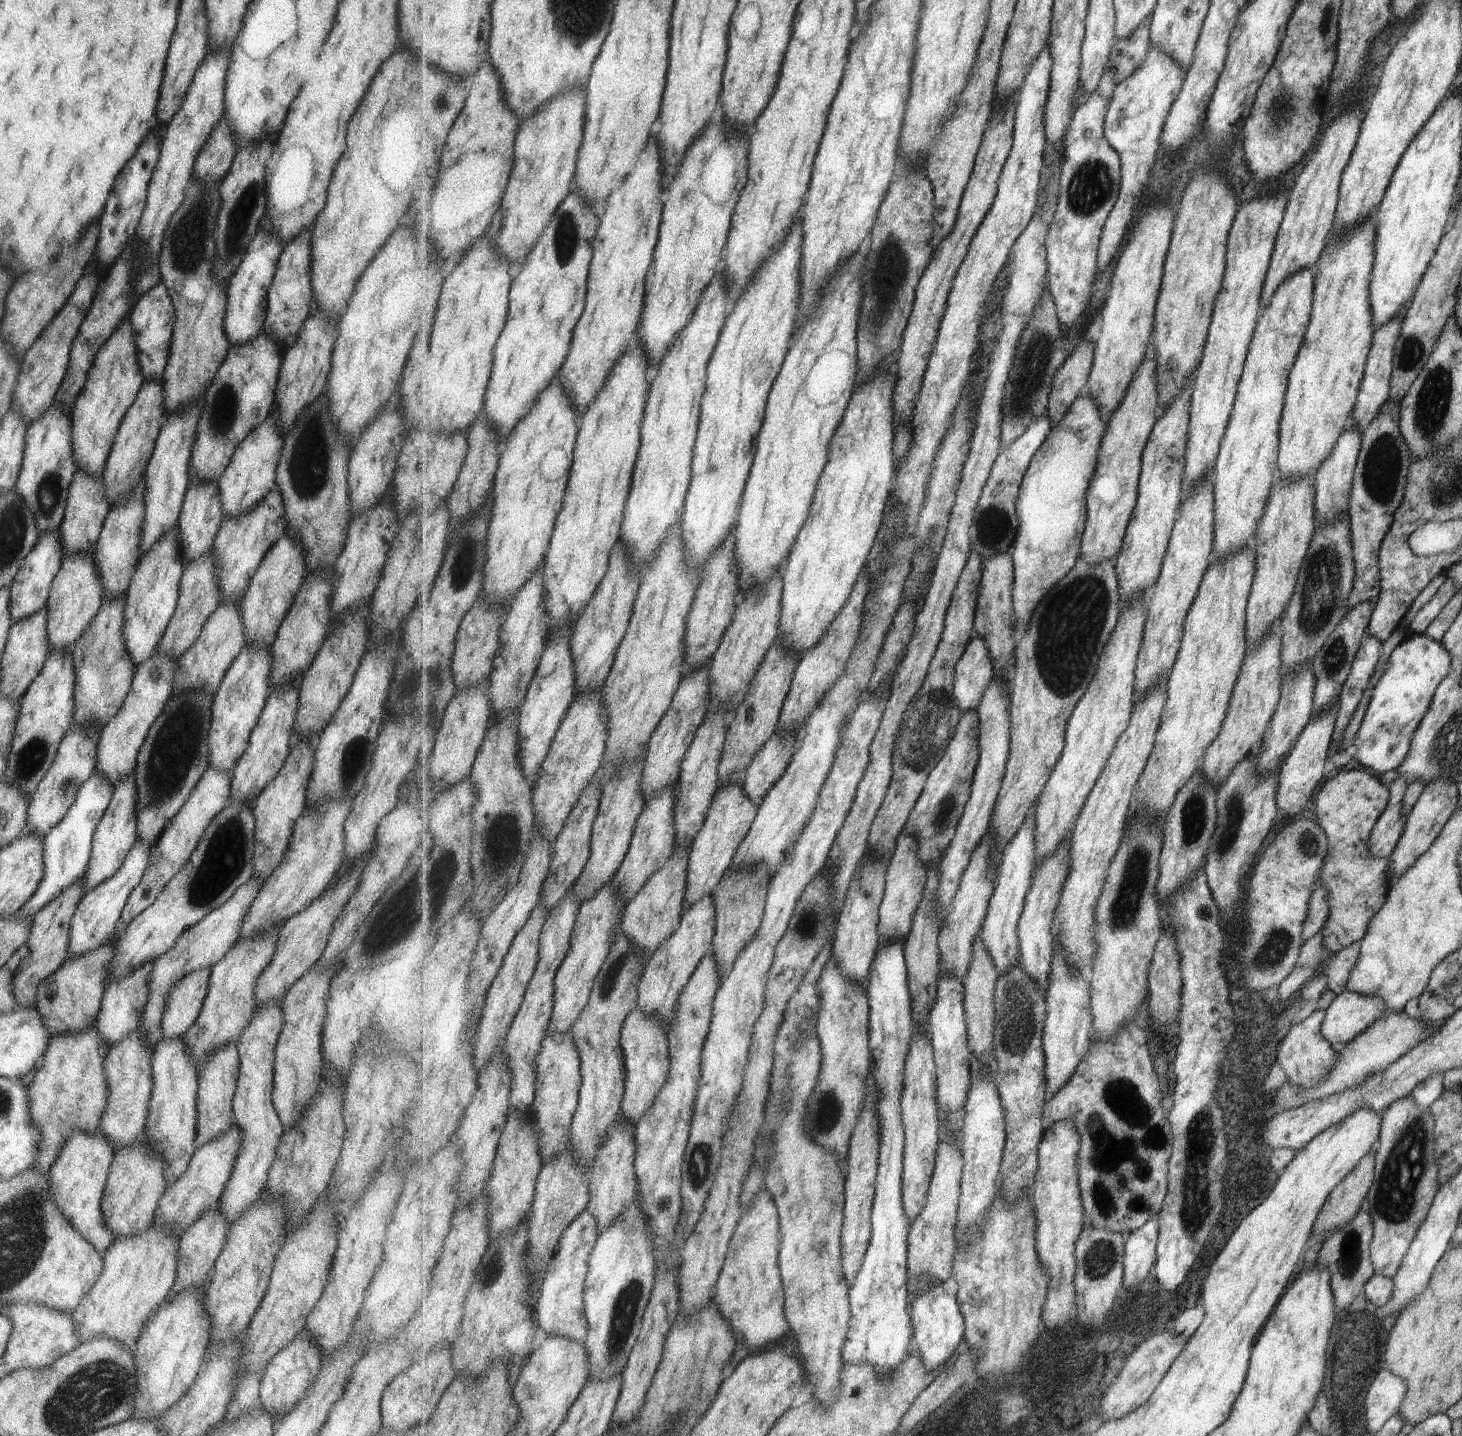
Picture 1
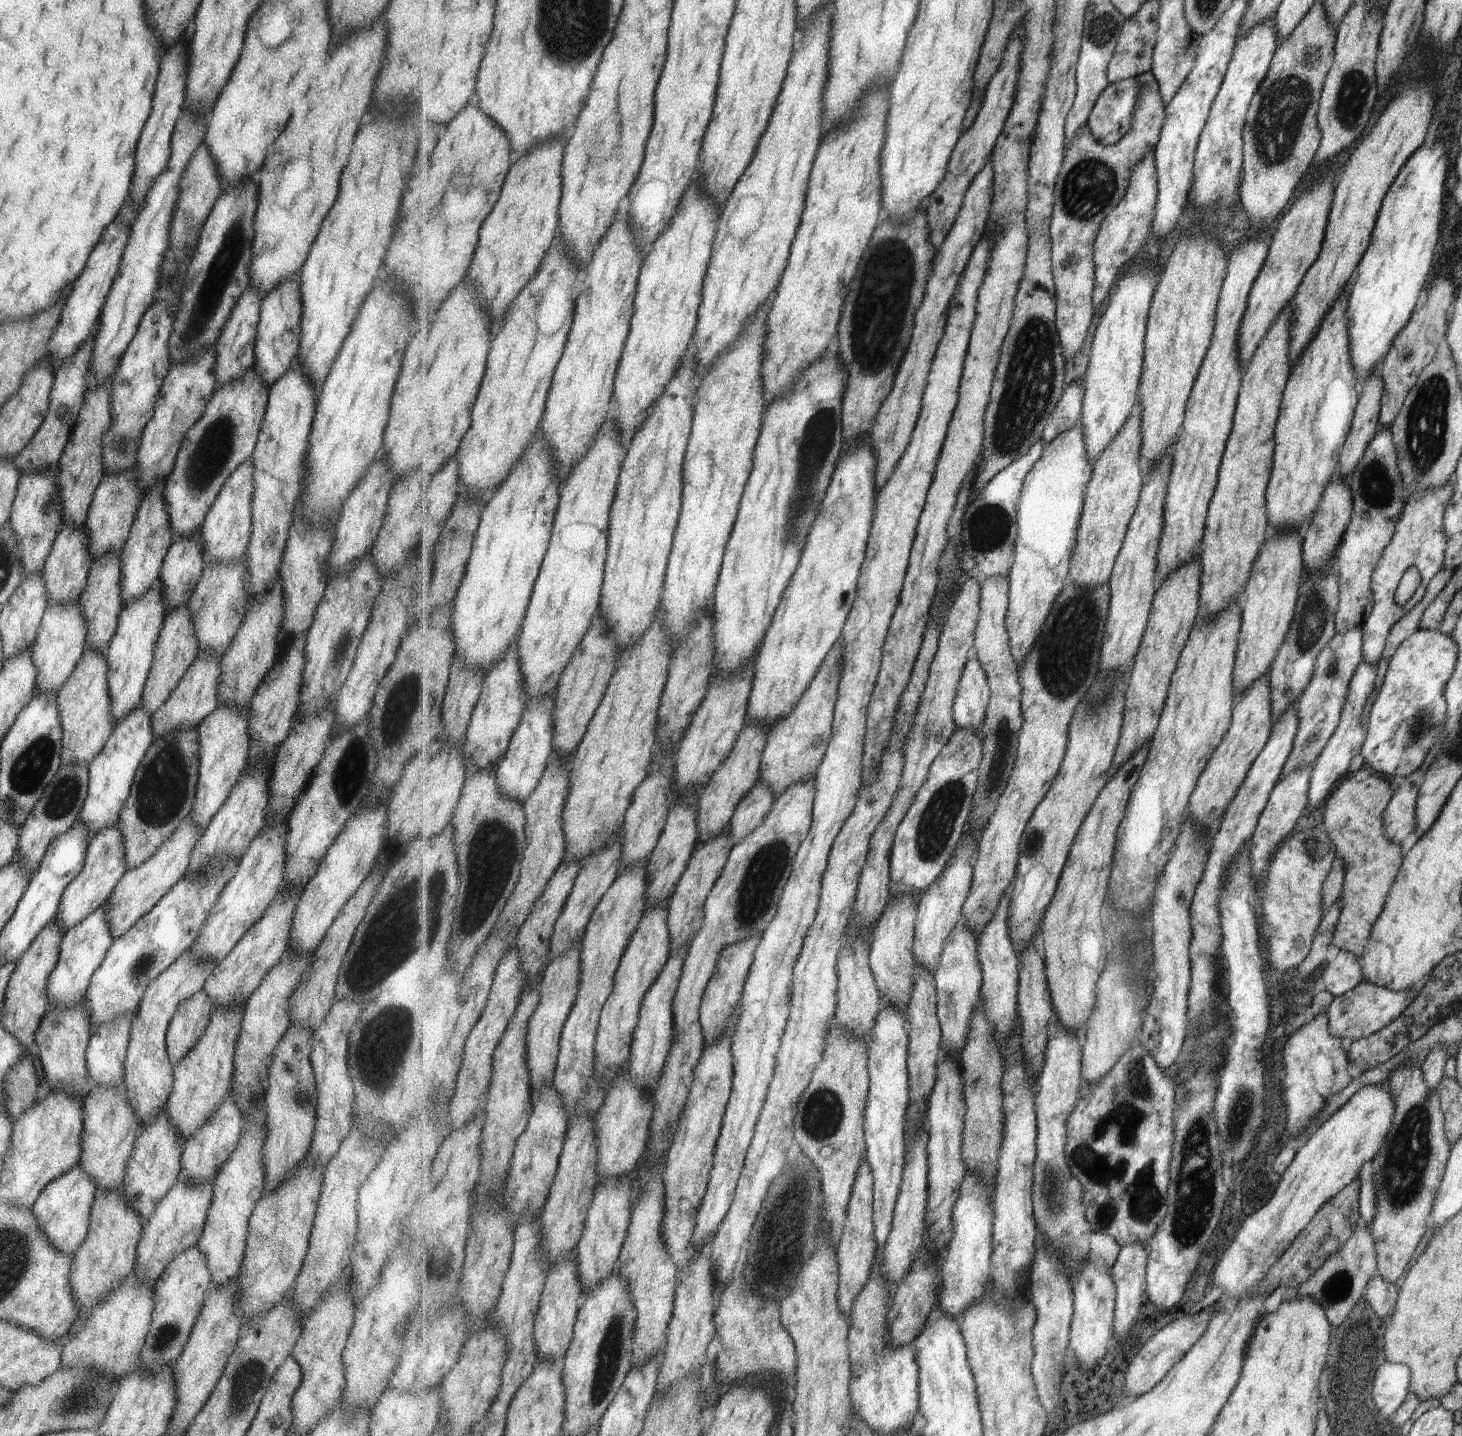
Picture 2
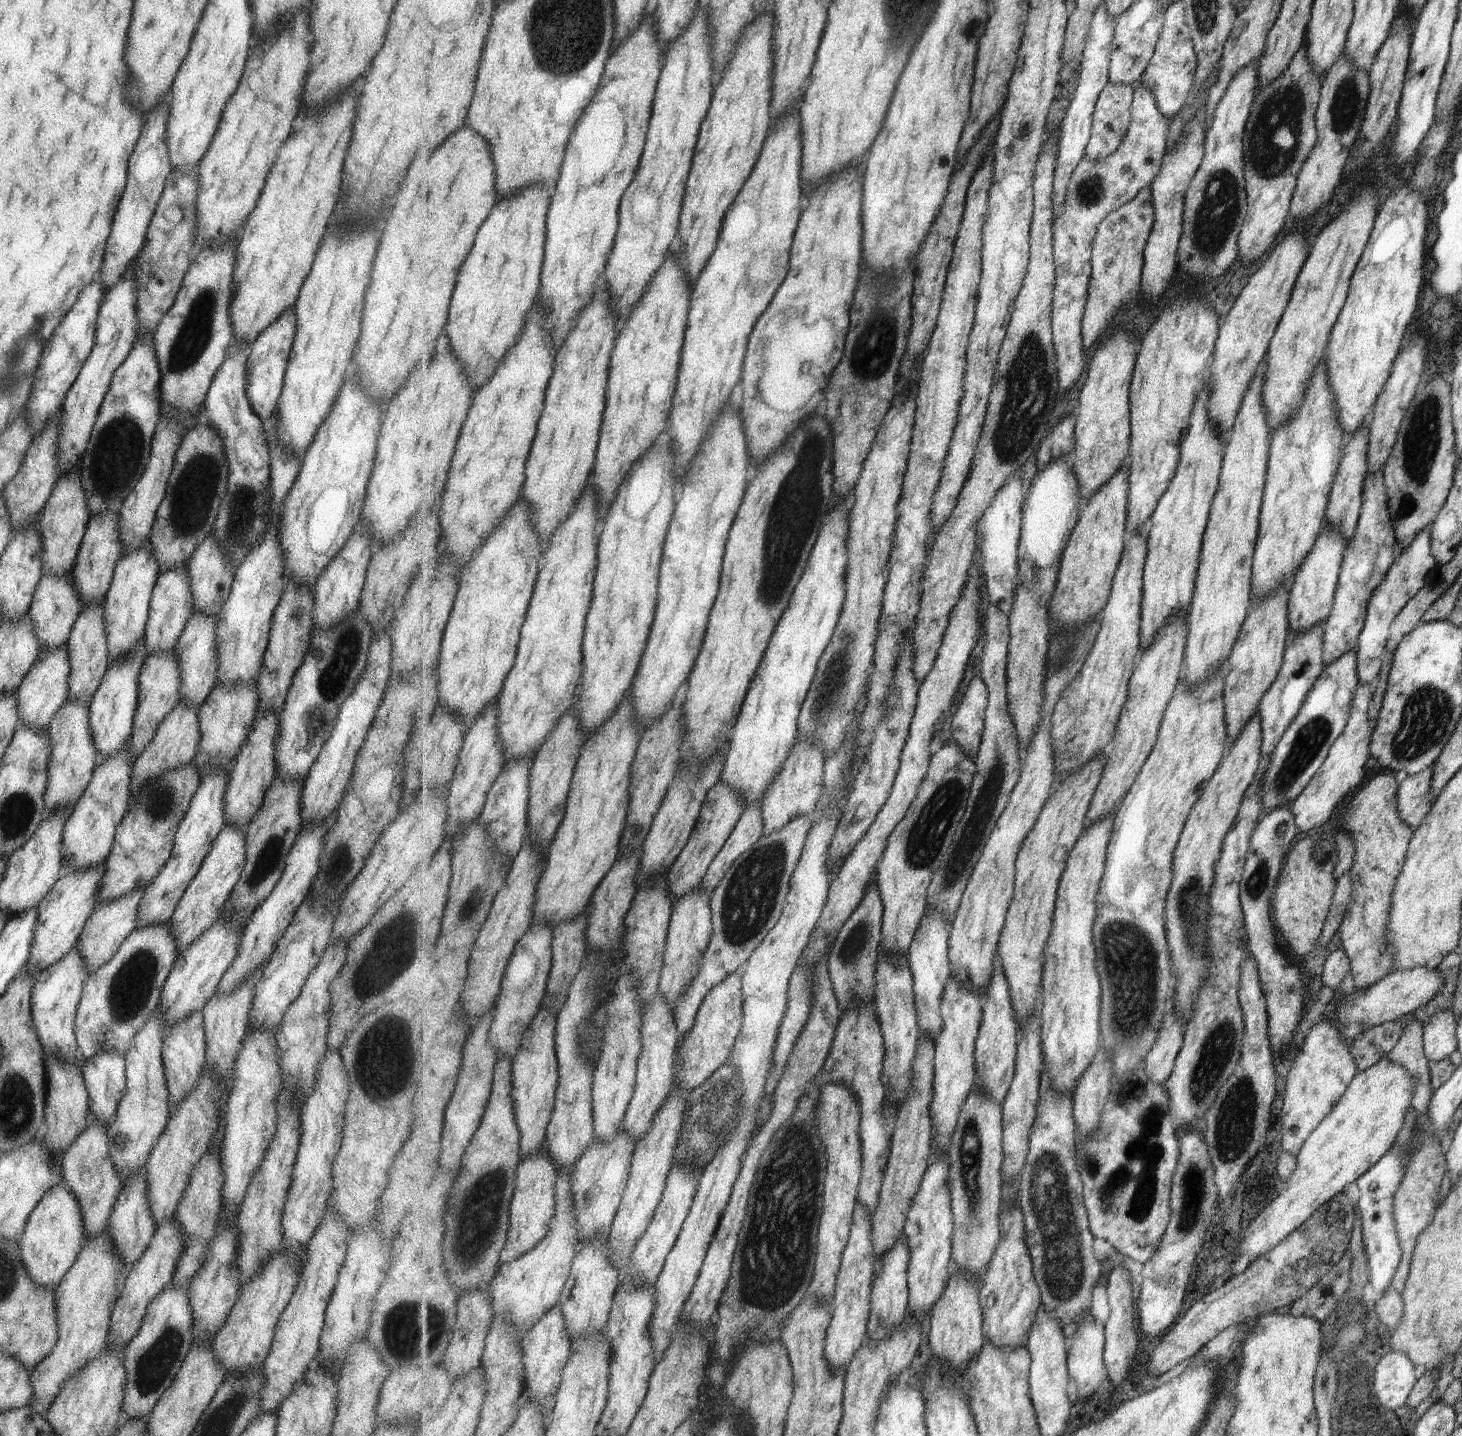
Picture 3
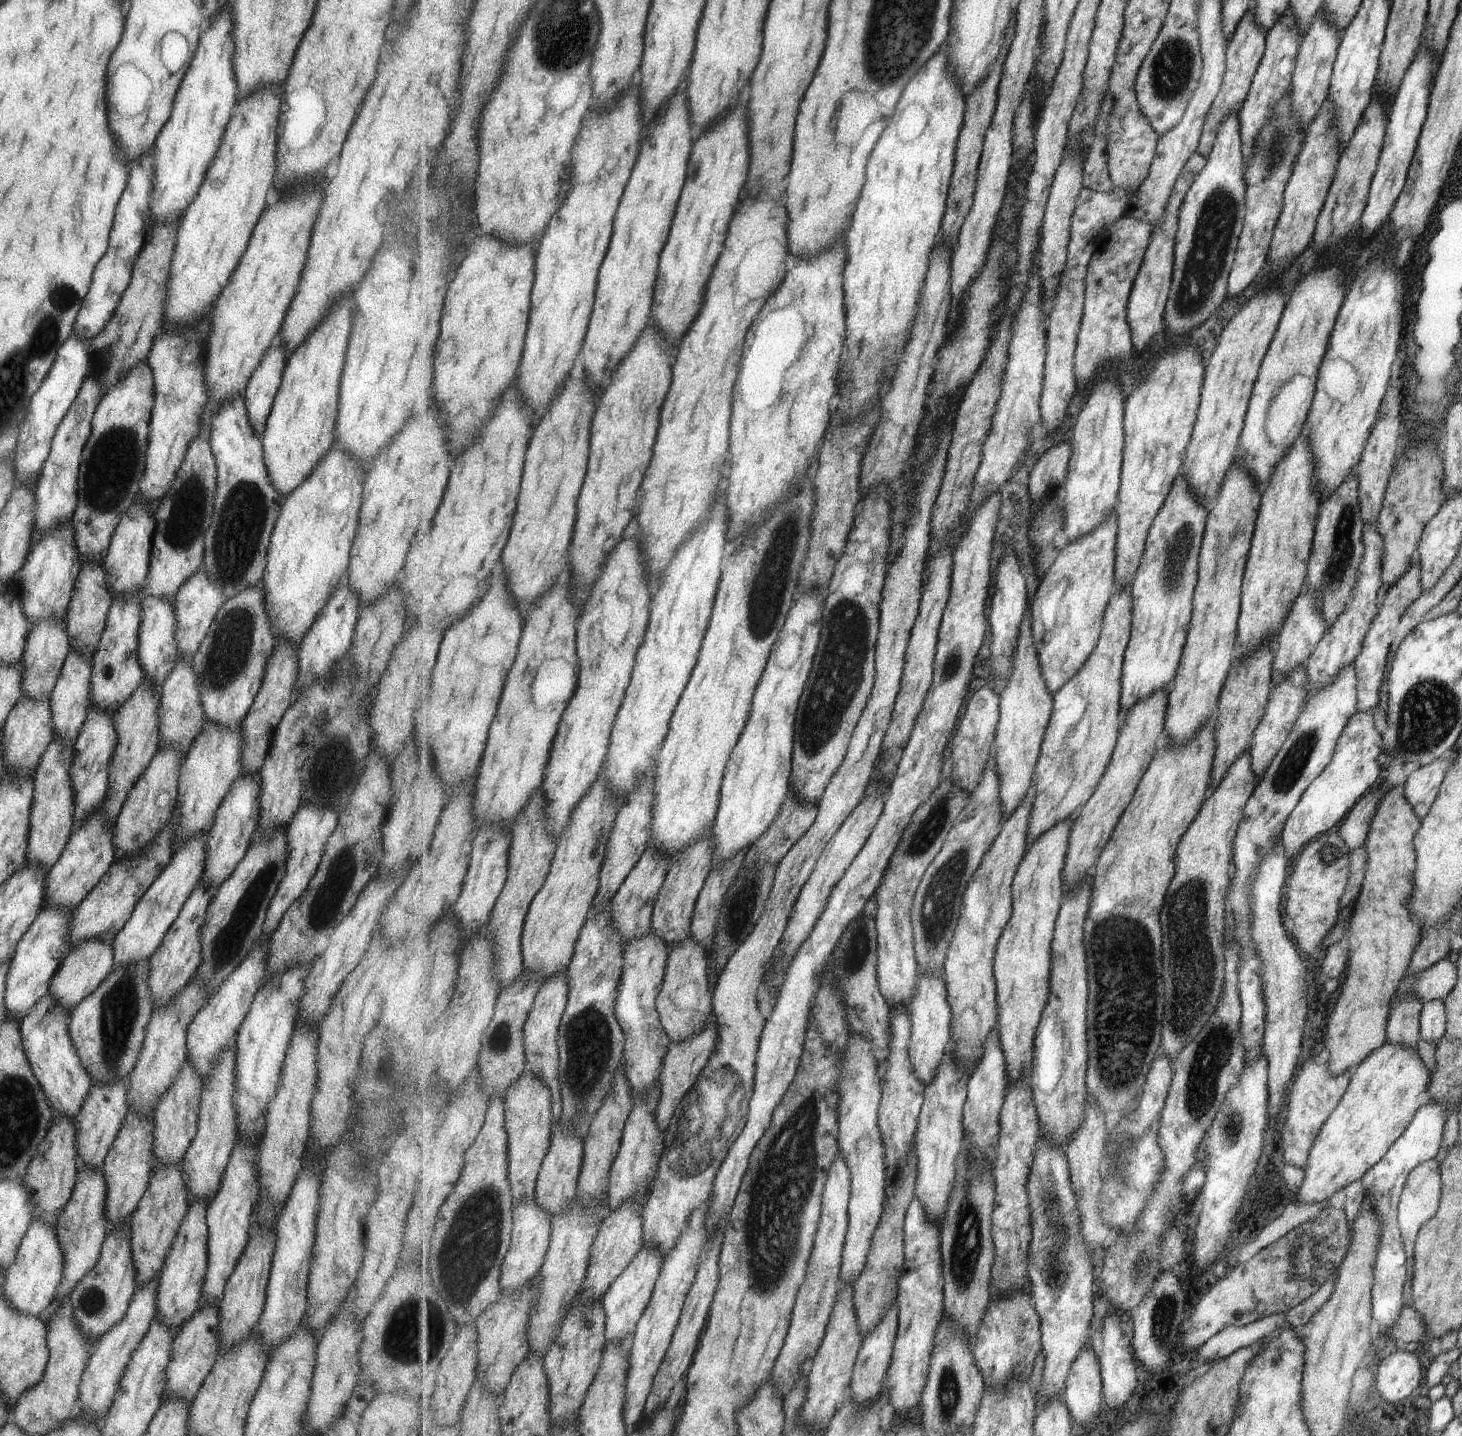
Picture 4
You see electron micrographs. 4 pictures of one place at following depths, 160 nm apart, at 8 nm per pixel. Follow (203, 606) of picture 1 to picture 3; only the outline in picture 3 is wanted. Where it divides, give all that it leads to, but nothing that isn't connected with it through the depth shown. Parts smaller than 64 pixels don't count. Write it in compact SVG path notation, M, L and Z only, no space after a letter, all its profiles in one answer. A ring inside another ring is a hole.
M149 653L142 660L137 677L137 704L134 708L132 729L126 740L126 754L130 761L150 743L156 728L164 716L177 704L180 687L180 671L173 653L156 655Z

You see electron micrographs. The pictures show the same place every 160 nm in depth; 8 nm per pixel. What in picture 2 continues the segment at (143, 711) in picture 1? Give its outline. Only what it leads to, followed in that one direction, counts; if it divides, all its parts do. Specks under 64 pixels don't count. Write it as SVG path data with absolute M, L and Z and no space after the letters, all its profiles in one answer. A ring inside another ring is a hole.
M139 704L113 726L101 752L88 764L88 789L76 820L86 826L89 838L103 827L110 827L116 822L121 805L131 790L135 769L151 744L150 732L150 716Z

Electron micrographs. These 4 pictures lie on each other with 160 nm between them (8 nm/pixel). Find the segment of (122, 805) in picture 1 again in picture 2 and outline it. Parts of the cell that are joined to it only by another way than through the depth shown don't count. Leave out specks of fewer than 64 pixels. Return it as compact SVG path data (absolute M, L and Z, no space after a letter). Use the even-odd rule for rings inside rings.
M116 822L110 827L103 827L89 838L81 870L69 881L69 884L65 885L52 916L54 924L62 935L101 905L125 872L126 860L122 842Z

